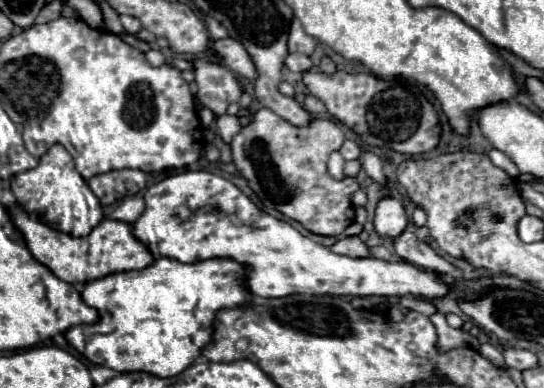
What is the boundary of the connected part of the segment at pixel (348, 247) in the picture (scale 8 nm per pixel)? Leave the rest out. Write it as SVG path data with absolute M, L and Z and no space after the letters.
M347 237L347 239L341 239L341 241L337 241L331 249L333 249L337 255L347 255L347 257L353 257L353 259L365 259L365 257L371 257L369 247L367 247L359 237Z

